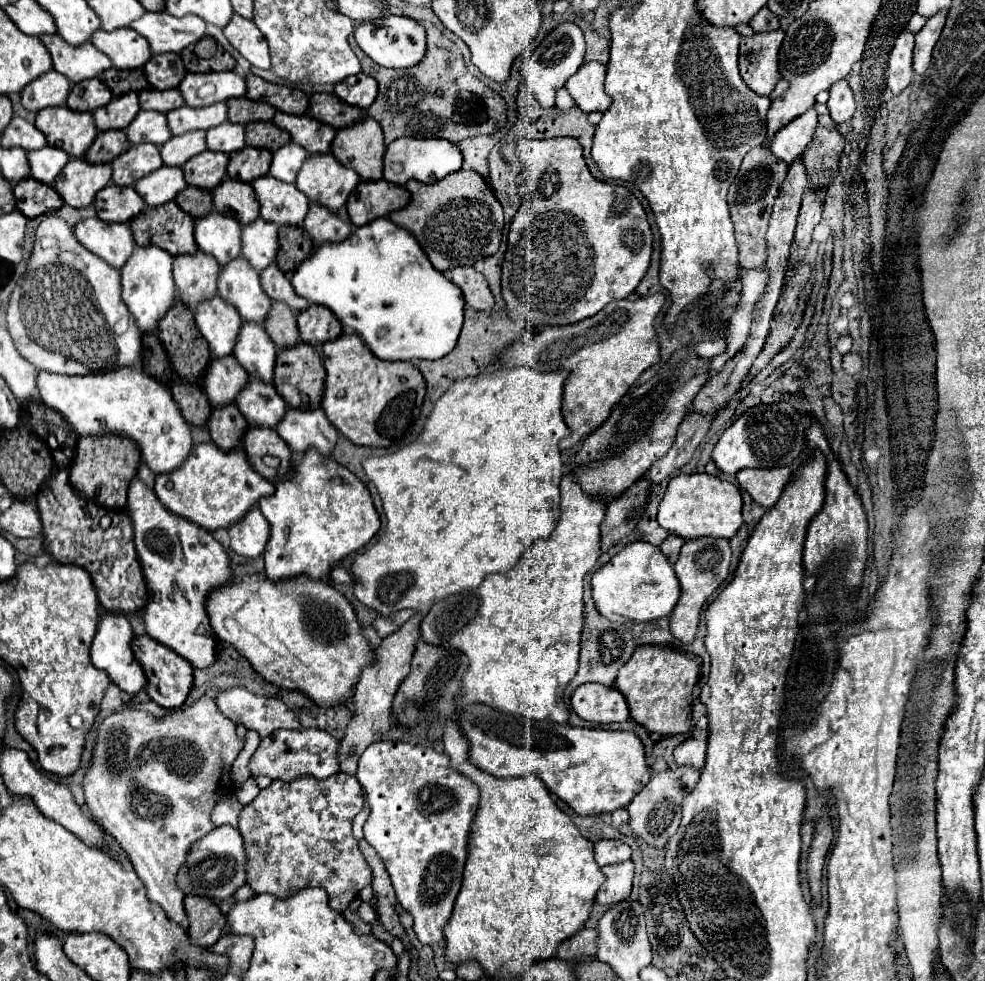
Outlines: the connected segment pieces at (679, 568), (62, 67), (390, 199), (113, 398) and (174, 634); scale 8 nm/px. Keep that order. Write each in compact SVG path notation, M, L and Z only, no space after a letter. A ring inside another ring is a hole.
M727 539L685 541L685 545L681 549L681 555L679 555L677 563L673 565L675 573L677 573L677 579L681 583L681 597L679 597L675 609L671 611L671 617L669 617L669 629L679 641L691 643L695 639L703 603L725 581L725 577L729 573L729 563L731 563L731 547L729 547Z
M57 33L39 35L39 39L51 53L53 69L65 75L71 83L99 77L105 69L111 67L111 59L103 51L99 51L91 41L73 47Z
M359 181L347 199L347 213L353 225L361 227L377 217L387 217L395 209L403 209L409 203L405 187L379 181Z
M139 365L121 367L111 373L95 375L57 375L39 371L37 389L47 407L59 411L77 435L119 433L131 437L143 455L143 461L155 473L177 469L191 453L191 427L183 419L171 391Z
M135 477L129 485L129 495L127 495L127 513L133 521L133 531L135 531L135 549L137 557L141 561L143 577L147 583L147 605L141 609L141 617L145 621L147 635L161 645L173 649L181 657L185 657L193 667L205 669L215 663L217 651L219 651L219 641L209 625L209 617L205 611L205 599L211 589L217 589L219 585L231 581L231 567L229 567L229 557L219 541L213 539L209 531L203 527L171 513L169 509L163 507L163 503L157 499L155 491L149 489L139 477Z

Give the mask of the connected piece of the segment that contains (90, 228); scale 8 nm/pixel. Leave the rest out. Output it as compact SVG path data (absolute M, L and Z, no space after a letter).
M89 217L79 221L73 227L73 233L85 249L99 255L115 269L125 265L135 247L129 223L107 223L99 217Z

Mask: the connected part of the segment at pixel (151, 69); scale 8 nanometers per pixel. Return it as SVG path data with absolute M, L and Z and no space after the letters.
M159 53L151 55L151 59L143 67L147 81L155 89L175 89L179 81L185 77L183 61L177 53Z

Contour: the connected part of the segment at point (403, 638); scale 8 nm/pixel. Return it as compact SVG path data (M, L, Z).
M413 615L411 621L407 621L407 625L401 625L395 633L391 633L391 637L385 637L383 643L375 649L377 663L373 667L363 669L361 681L357 685L357 693L353 697L355 717L349 723L349 727L345 731L345 737L341 741L339 761L341 761L341 773L345 773L345 775L355 775L357 773L357 761L359 761L361 753L373 741L379 741L381 735L387 733L391 729L391 725L393 725L393 721L391 721L391 703L393 703L393 697L395 697L395 691L397 691L399 683L409 673L411 653L415 649L415 641L419 639L419 621L421 621L421 615Z

